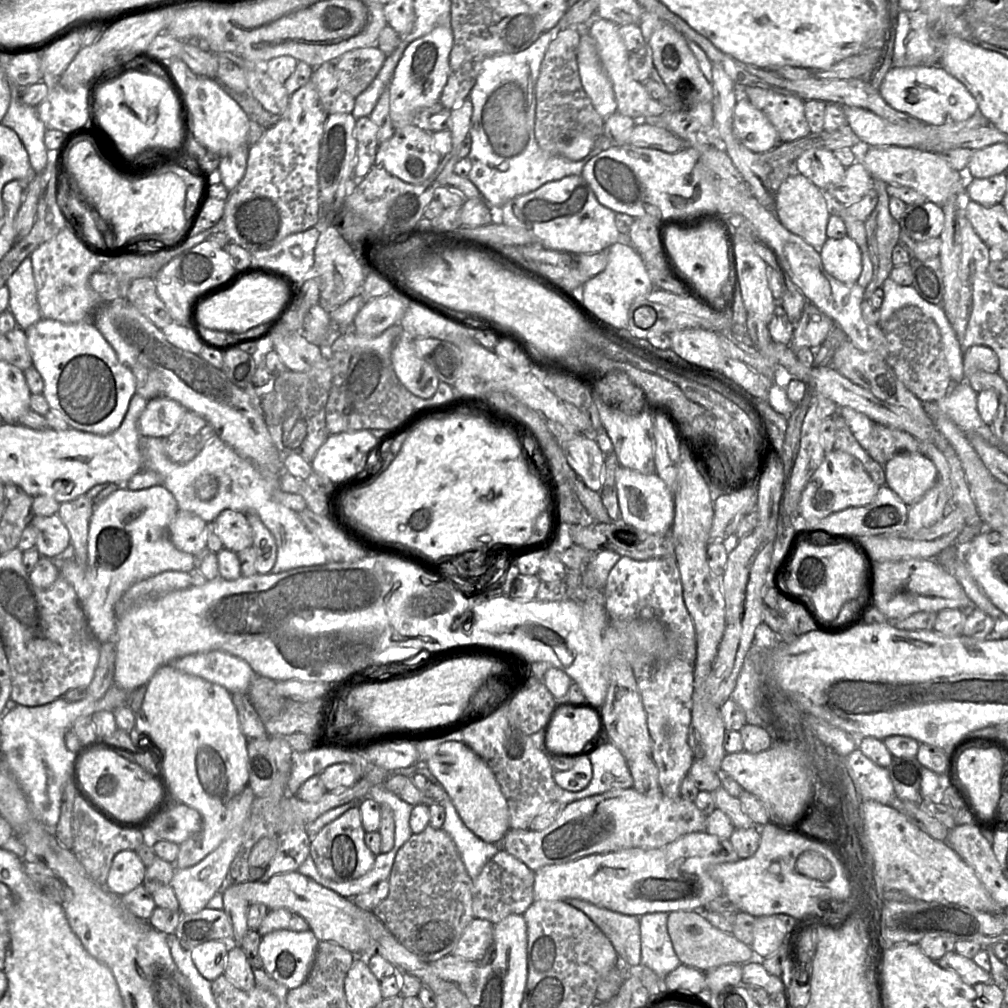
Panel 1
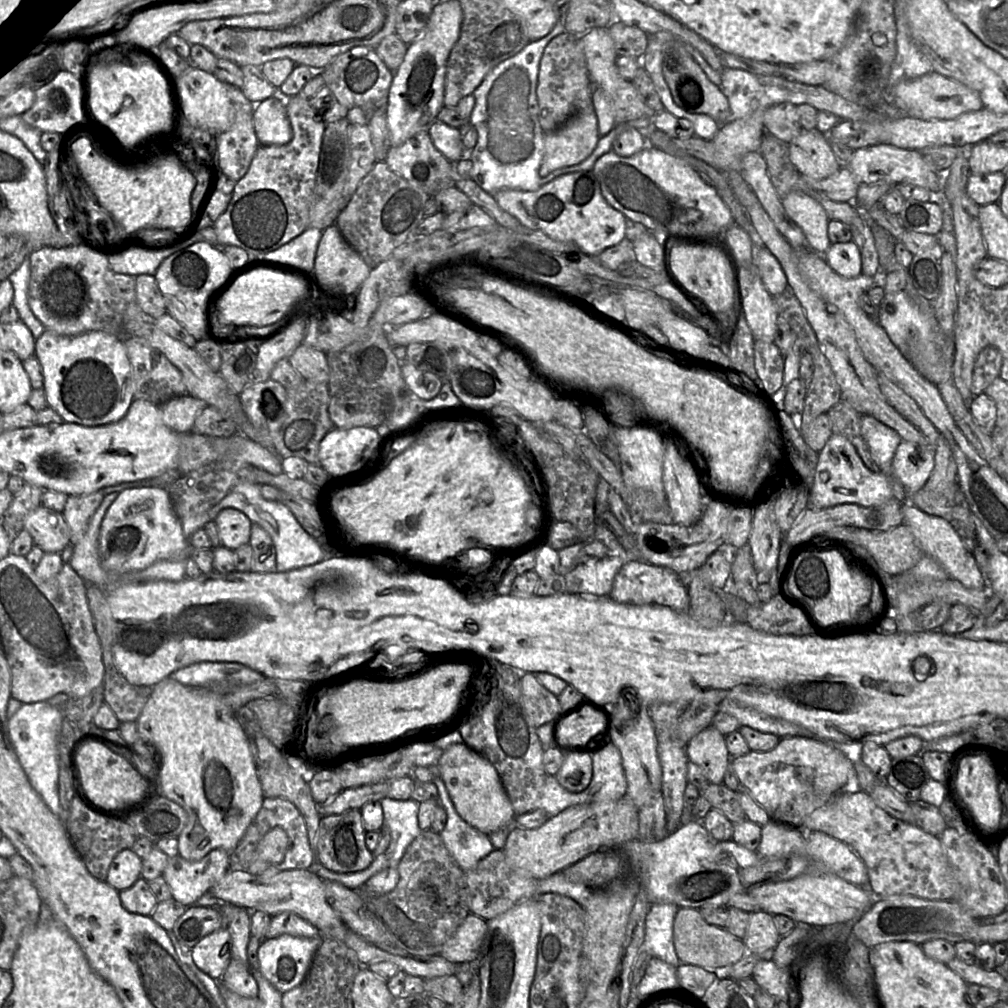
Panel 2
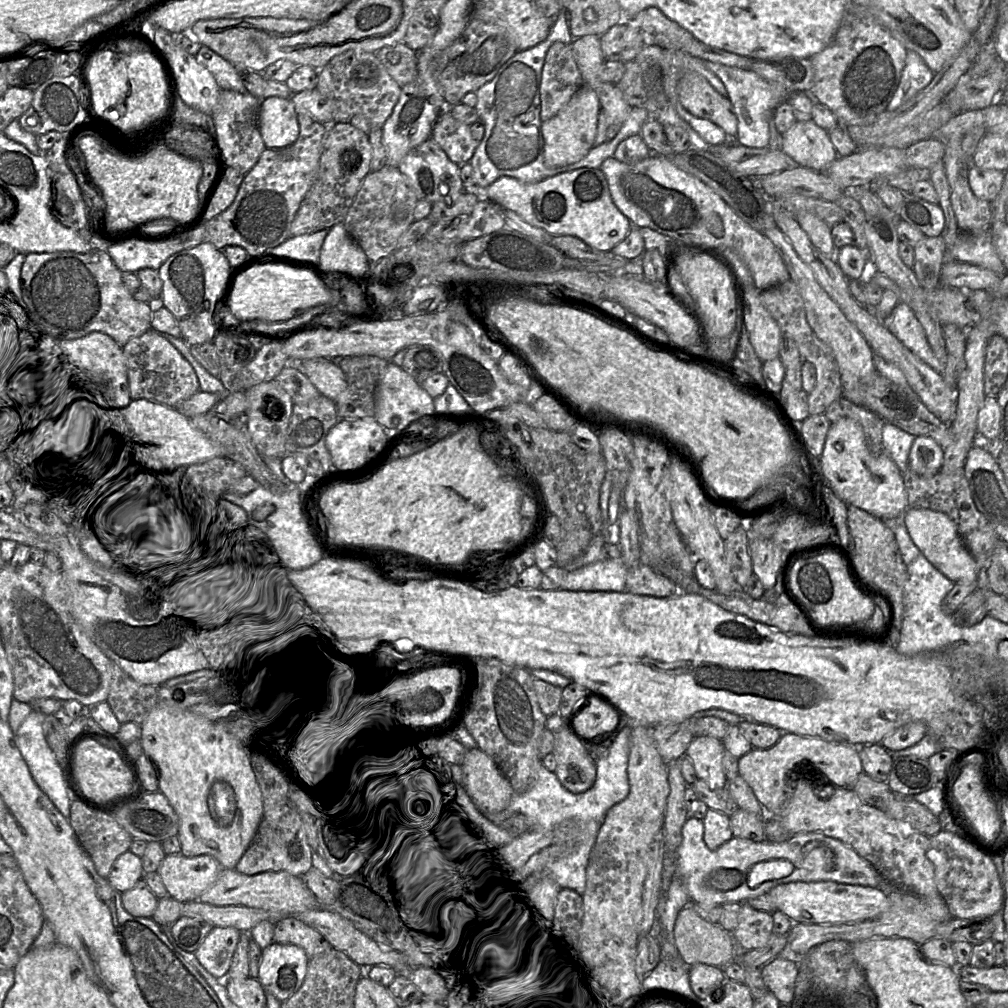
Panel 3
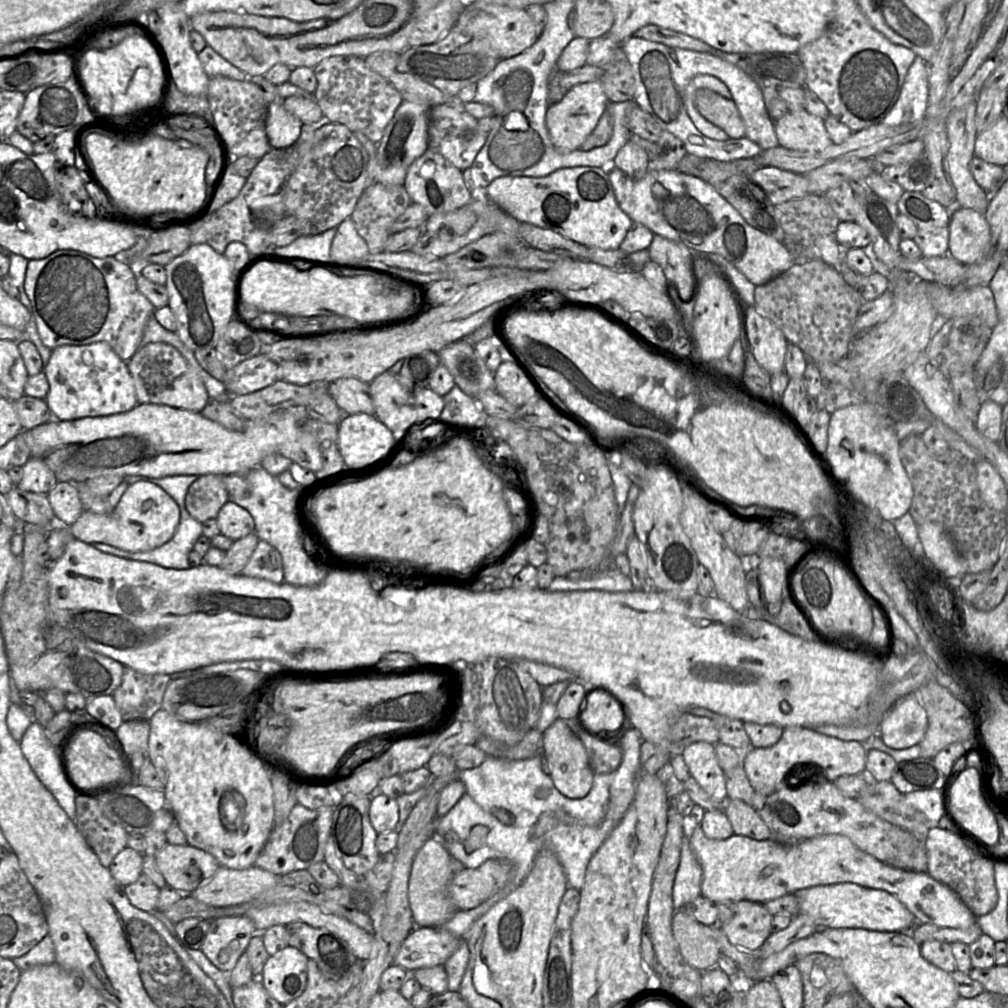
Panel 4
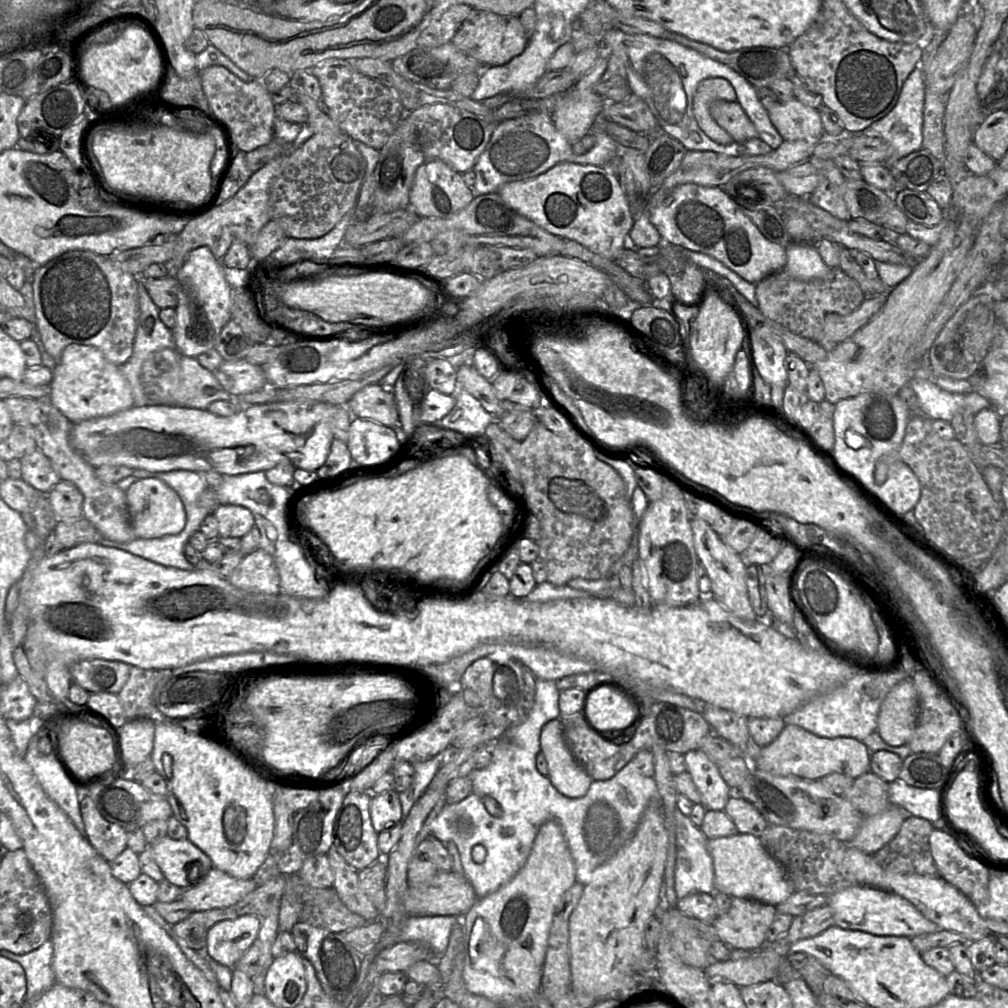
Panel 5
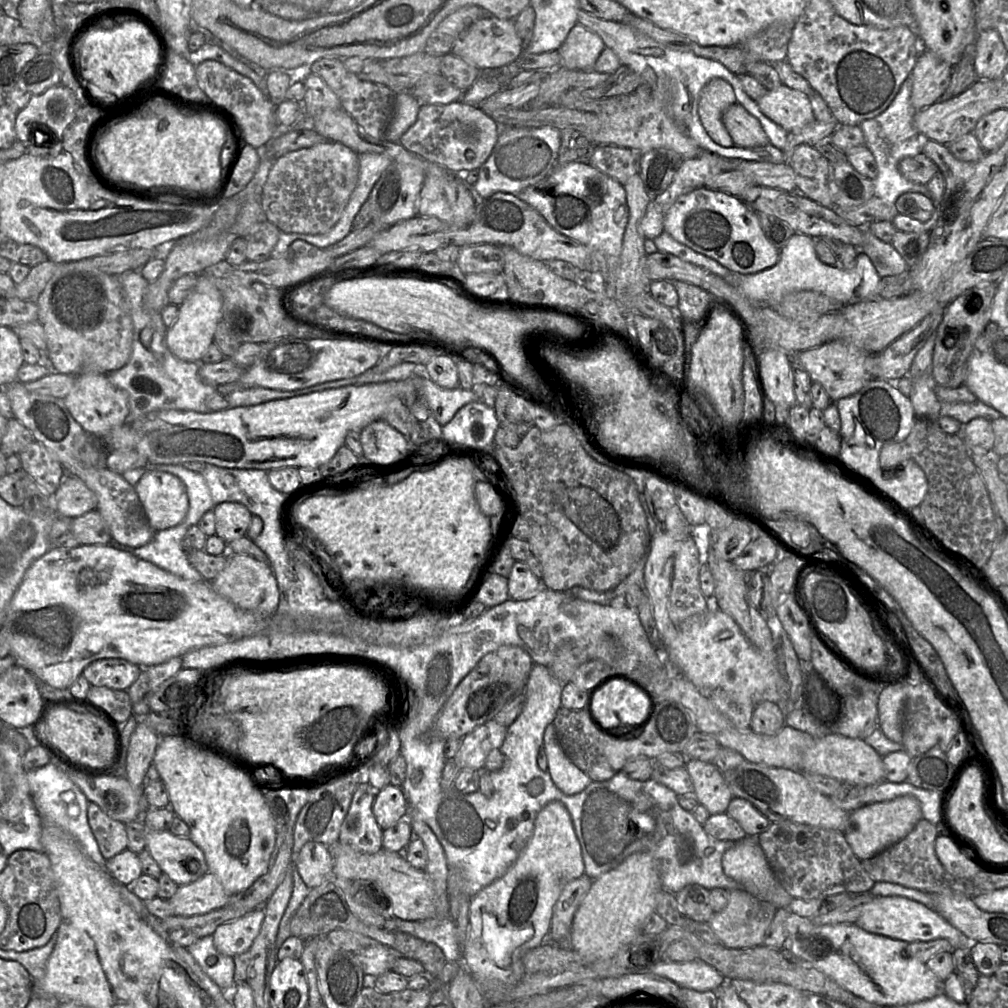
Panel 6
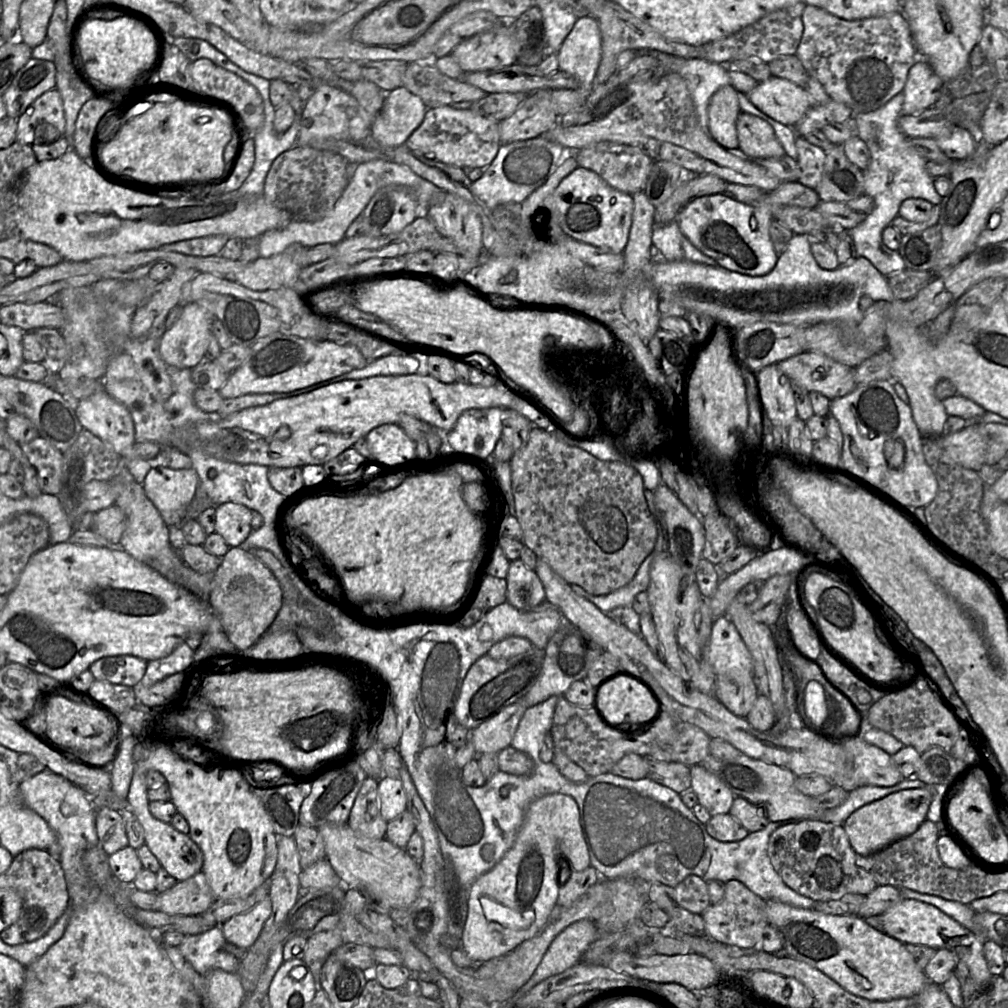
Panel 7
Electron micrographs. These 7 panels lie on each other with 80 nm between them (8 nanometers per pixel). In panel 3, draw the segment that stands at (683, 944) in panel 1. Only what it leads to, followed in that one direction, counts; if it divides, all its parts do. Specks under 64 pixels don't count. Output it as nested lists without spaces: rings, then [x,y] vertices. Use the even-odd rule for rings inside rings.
[[[691,906],[679,912],[674,924],[673,938],[679,956],[688,966],[705,964],[724,968],[731,961],[736,960],[740,951],[743,951],[732,933],[724,930],[720,925],[703,920]]]

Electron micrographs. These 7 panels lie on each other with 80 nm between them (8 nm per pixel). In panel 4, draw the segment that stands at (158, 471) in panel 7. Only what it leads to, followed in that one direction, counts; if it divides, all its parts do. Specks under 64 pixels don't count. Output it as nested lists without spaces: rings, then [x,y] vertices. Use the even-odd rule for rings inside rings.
[[[140,481],[128,487],[111,513],[105,515],[83,511],[70,526],[73,538],[87,543],[104,543],[129,552],[145,552],[172,539],[180,522],[180,510],[173,498],[159,486]]]

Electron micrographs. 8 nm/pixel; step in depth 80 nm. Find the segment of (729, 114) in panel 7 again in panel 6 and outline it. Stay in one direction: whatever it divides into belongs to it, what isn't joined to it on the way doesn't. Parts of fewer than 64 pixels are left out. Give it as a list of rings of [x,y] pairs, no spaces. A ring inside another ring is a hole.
[[[712,79],[701,90],[698,105],[700,120],[710,137],[723,147],[735,145],[722,121],[725,109],[735,103],[737,98],[734,89],[724,79]]]

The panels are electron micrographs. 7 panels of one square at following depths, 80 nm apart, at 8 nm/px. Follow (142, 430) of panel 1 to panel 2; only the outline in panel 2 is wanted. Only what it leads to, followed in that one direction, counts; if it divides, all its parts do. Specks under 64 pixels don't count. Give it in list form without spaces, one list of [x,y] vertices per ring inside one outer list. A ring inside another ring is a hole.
[[[184,394],[172,398],[160,406],[164,424],[178,434],[191,432],[198,415],[207,404],[198,398]]]

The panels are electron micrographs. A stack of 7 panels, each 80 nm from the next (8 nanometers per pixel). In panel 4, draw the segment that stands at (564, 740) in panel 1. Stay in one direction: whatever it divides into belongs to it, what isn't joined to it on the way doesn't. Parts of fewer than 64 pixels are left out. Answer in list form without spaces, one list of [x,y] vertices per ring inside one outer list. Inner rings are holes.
[[[594,691],[582,713],[586,728],[592,733],[615,731],[626,727],[629,714],[625,707],[605,691]]]

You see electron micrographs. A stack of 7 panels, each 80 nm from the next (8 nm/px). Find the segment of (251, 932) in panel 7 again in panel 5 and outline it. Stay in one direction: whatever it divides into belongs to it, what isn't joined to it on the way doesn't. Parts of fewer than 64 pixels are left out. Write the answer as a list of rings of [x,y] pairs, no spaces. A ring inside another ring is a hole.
[[[247,914],[217,922],[207,933],[208,955],[219,964],[233,968],[256,940],[262,919]]]

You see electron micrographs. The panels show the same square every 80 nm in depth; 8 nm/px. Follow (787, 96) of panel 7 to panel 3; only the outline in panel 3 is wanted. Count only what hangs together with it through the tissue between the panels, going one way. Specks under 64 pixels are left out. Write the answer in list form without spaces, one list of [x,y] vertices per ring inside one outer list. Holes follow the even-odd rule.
[[[813,120],[796,121],[782,139],[782,150],[800,167],[824,172],[838,158],[828,131]]]

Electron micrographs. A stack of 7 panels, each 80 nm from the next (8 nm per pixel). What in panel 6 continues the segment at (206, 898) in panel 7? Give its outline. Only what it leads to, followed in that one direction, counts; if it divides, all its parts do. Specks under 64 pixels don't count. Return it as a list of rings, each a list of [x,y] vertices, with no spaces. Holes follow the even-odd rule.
[[[207,872],[199,879],[179,886],[168,901],[174,915],[192,916],[223,907],[229,902],[230,896],[232,895],[226,893],[218,878]]]

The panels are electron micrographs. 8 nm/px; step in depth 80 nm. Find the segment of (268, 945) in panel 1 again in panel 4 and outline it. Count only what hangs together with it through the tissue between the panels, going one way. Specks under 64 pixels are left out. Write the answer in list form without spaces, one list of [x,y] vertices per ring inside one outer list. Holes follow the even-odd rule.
[[[287,946],[268,957],[259,980],[270,996],[284,1006],[305,991],[308,961],[300,950]]]

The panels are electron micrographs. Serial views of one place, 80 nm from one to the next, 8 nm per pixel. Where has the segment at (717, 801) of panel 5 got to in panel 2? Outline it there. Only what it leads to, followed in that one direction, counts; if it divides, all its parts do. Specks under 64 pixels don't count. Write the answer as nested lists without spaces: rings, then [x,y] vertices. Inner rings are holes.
[[[712,725],[695,735],[686,744],[688,760],[698,765],[710,784],[722,784],[731,757],[725,736]]]

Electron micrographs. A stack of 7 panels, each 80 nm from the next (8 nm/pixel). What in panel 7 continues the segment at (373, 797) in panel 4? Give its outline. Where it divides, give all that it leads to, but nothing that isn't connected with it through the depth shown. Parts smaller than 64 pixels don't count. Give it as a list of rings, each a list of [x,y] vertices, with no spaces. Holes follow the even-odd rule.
[[[399,778],[379,779],[379,807],[382,818],[389,822],[406,810],[407,799]]]

